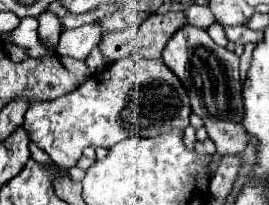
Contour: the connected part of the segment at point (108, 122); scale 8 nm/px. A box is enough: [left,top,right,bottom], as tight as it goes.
[24,55,192,169]

